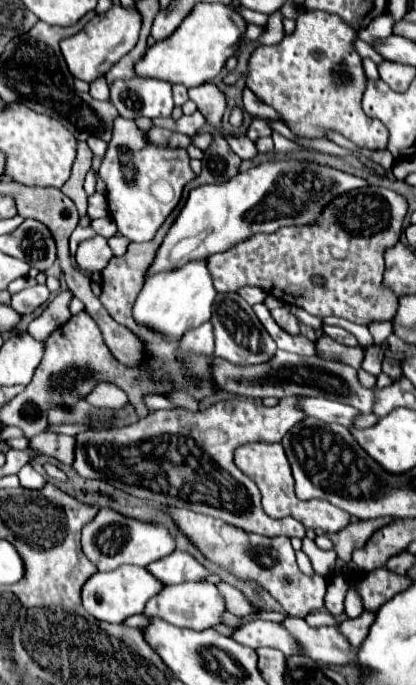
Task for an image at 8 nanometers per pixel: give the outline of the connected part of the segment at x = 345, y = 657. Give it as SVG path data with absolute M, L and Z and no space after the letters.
M287 616L283 620L283 626L299 642L303 656L309 656L321 664L355 662L355 654L347 638L343 638L335 626L311 628L303 618L293 616Z

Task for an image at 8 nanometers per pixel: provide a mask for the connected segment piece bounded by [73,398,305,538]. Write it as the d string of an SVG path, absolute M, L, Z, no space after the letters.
M231 398L199 412L187 412L183 408L155 410L127 428L87 430L77 434L73 468L83 478L105 480L131 496L215 516L245 532L303 538L305 526L301 522L273 520L263 512L255 482L233 464L233 452L243 444L281 442L289 430L305 418L295 402L299 402L299 398L283 398L275 408L269 408Z

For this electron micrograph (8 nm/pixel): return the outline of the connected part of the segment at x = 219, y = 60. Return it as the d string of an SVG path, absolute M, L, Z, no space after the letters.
M197 4L171 36L147 48L143 58L133 66L135 76L183 84L187 88L213 80L225 66L227 58L237 52L239 42L243 40L243 32L241 36L237 36L237 32L233 34L233 30L239 30L239 20L243 18L237 14L235 6Z

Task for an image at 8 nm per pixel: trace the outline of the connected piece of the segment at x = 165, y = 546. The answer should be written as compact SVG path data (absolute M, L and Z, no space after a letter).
M101 508L97 512L97 516L83 528L81 546L83 546L83 554L101 572L115 570L127 562L133 566L147 566L149 562L155 562L175 550L173 538L167 528L163 528L159 524L145 524L145 522L137 522L133 518L125 518L109 508Z

